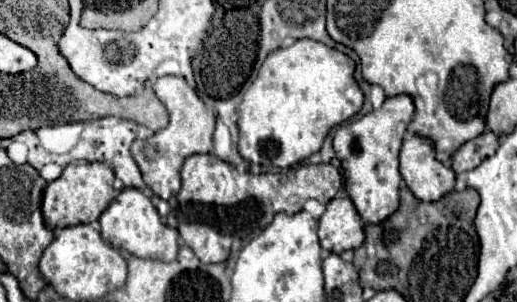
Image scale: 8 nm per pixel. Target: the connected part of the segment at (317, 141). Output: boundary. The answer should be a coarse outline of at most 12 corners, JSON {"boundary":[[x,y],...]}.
{"boundary":[[273,51],[239,105],[241,157],[291,167],[361,111],[353,59]]}

